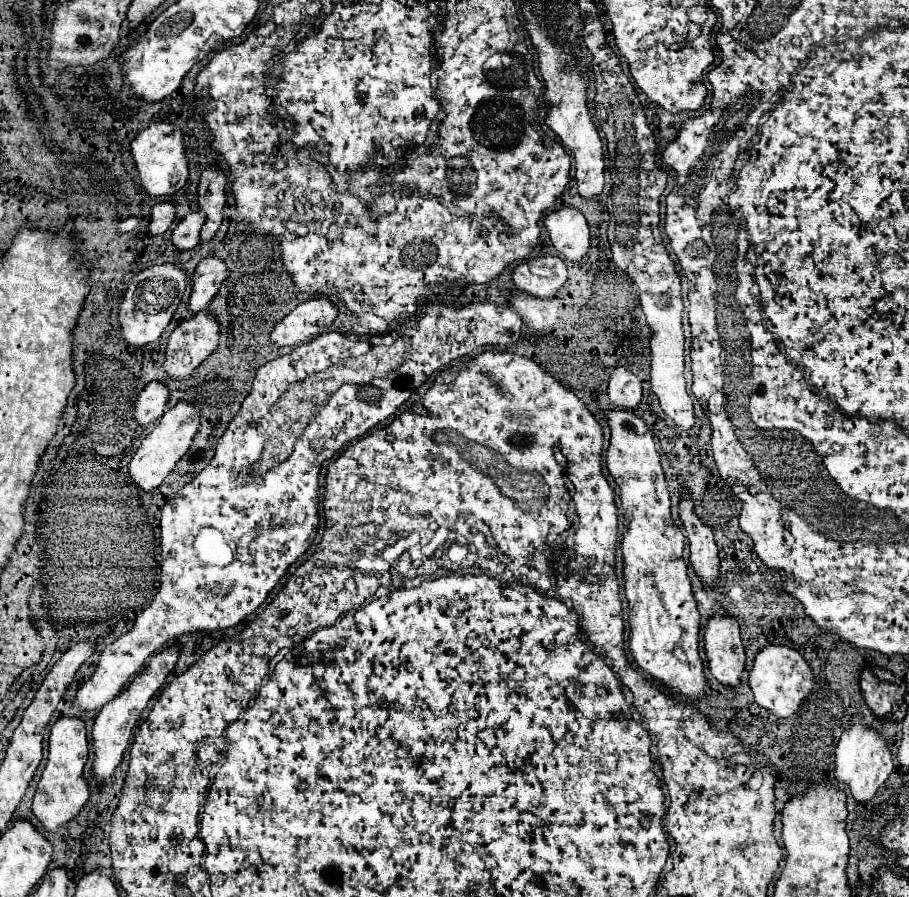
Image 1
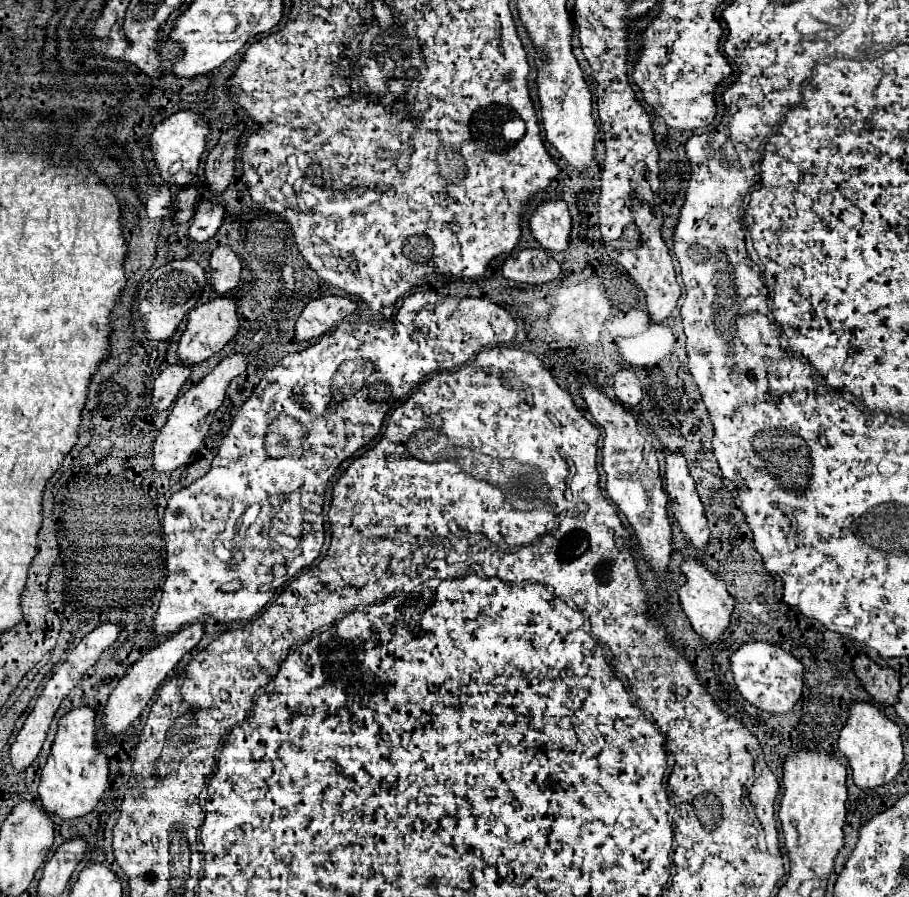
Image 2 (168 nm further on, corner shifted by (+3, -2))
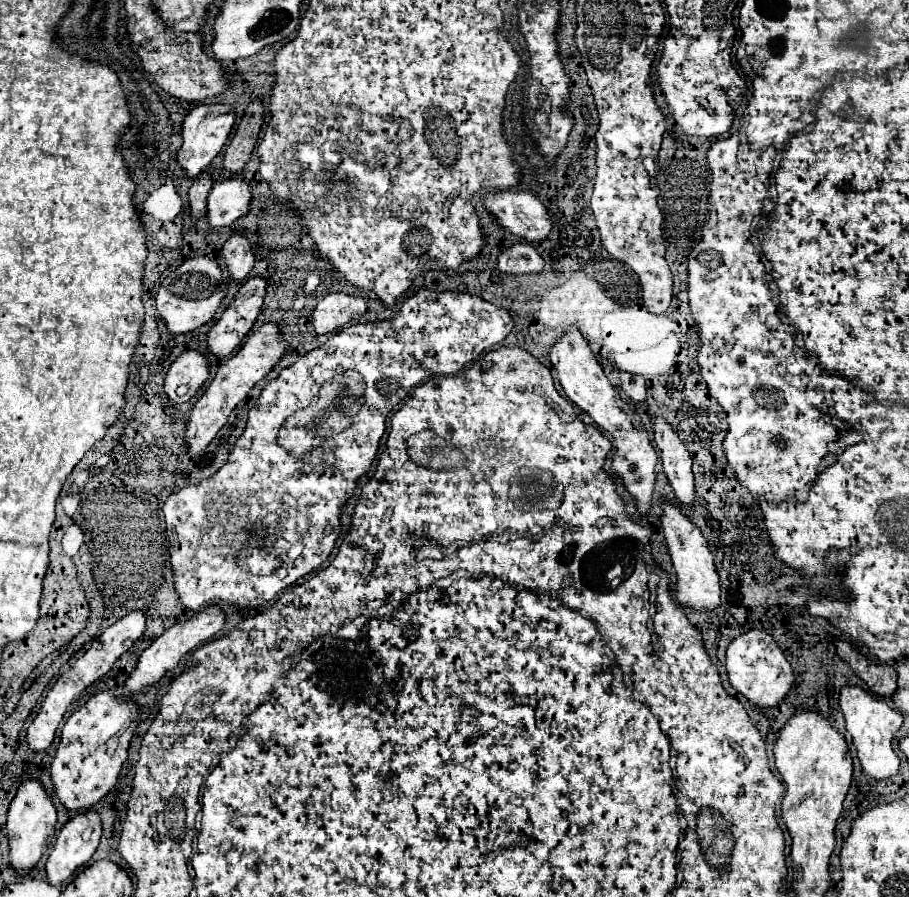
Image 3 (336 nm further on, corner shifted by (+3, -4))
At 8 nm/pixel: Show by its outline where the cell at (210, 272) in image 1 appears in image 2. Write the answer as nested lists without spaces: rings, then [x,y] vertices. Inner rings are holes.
[[[228,245],[216,247],[210,257],[210,275],[214,291],[224,295],[230,289],[234,289],[240,281],[240,273],[242,273],[240,257]]]

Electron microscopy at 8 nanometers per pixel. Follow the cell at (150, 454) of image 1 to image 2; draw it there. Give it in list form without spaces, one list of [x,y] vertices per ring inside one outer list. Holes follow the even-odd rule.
[[[232,353],[224,357],[200,383],[190,387],[182,397],[176,399],[176,405],[168,417],[168,423],[162,427],[154,441],[154,469],[156,471],[172,471],[176,467],[182,467],[188,457],[200,447],[204,437],[210,431],[210,425],[216,419],[216,409],[224,403],[226,389],[230,381],[246,371],[248,355],[246,353]]]

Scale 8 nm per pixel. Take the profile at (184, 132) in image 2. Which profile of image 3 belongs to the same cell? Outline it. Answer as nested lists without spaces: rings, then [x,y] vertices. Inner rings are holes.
[[[198,105],[184,117],[182,131],[180,131],[182,147],[178,149],[176,161],[190,179],[198,177],[204,171],[204,167],[218,155],[218,151],[224,147],[230,135],[232,125],[234,125],[234,113],[226,105]]]

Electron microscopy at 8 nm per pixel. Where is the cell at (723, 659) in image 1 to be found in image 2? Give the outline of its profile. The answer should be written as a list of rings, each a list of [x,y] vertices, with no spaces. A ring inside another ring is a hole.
[[[694,557],[684,559],[680,563],[680,571],[686,575],[686,583],[678,589],[680,607],[684,609],[686,617],[690,619],[694,631],[698,635],[702,635],[708,643],[714,643],[726,631],[726,627],[730,623],[730,615],[732,615],[732,609],[734,609],[734,599],[726,591],[726,583],[722,579],[718,579],[716,575],[712,575],[712,571],[704,565],[702,559],[694,559]]]

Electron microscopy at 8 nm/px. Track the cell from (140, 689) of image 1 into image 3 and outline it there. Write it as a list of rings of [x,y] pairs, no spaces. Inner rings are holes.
[[[206,607],[200,613],[196,613],[194,617],[190,617],[188,621],[176,623],[174,627],[166,629],[158,639],[152,641],[152,645],[148,649],[144,649],[140,653],[136,667],[132,669],[132,673],[128,673],[128,677],[124,681],[124,687],[130,693],[130,697],[134,697],[144,687],[156,685],[164,677],[164,673],[174,669],[188,651],[192,651],[196,645],[202,645],[204,641],[214,637],[218,631],[222,631],[222,627],[224,627],[224,613],[218,607]]]

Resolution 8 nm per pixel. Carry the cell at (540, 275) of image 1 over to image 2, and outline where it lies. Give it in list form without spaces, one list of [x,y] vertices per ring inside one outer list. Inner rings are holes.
[[[520,249],[504,259],[502,275],[512,281],[538,285],[560,277],[560,265],[544,249]]]

